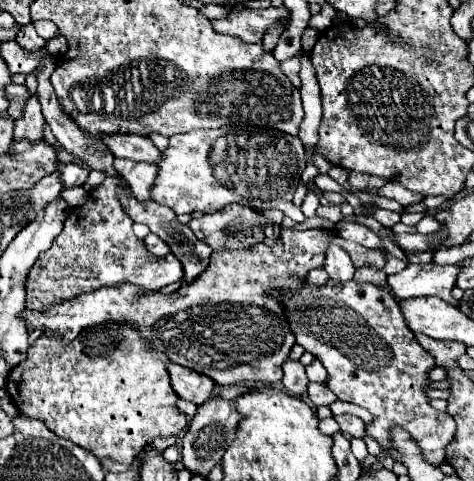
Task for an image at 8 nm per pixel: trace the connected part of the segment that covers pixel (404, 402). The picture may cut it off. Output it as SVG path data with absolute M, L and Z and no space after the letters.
M354 281L344 283L340 287L332 287L332 283L326 283L320 289L310 289L308 285L304 285L296 295L288 295L288 299L284 299L284 307L288 307L288 321L296 337L296 343L302 345L312 355L320 357L322 365L326 367L328 389L334 391L338 399L356 403L374 415L372 423L366 425L368 437L378 441L380 447L388 451L388 447L392 447L390 443L392 429L402 427L416 441L422 457L428 463L432 465L444 463L446 445L452 443L456 433L456 421L446 411L436 411L428 403L428 393L426 393L430 391L428 373L436 367L436 363L434 357L424 347L420 347L414 333L404 323L400 305L392 295L384 295L384 291L372 287L370 283L358 285Z

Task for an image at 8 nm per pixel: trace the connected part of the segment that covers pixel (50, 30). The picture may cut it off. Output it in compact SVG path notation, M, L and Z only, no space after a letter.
M36 21L34 23L34 27L36 27L36 31L38 31L38 35L42 37L42 39L46 39L46 41L50 41L50 39L54 39L54 37L58 37L58 27L52 23L52 21Z

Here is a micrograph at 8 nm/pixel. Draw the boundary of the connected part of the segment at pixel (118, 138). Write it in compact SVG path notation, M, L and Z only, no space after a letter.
M112 135L112 139L104 139L104 143L122 159L136 159L144 163L160 163L162 159L162 151L158 151L150 139L140 139L138 135Z

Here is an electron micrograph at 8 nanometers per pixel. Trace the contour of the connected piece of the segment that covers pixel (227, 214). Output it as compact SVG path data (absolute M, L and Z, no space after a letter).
M230 203L216 215L192 219L188 227L212 249L244 249L264 239L264 223L266 219L256 211Z

